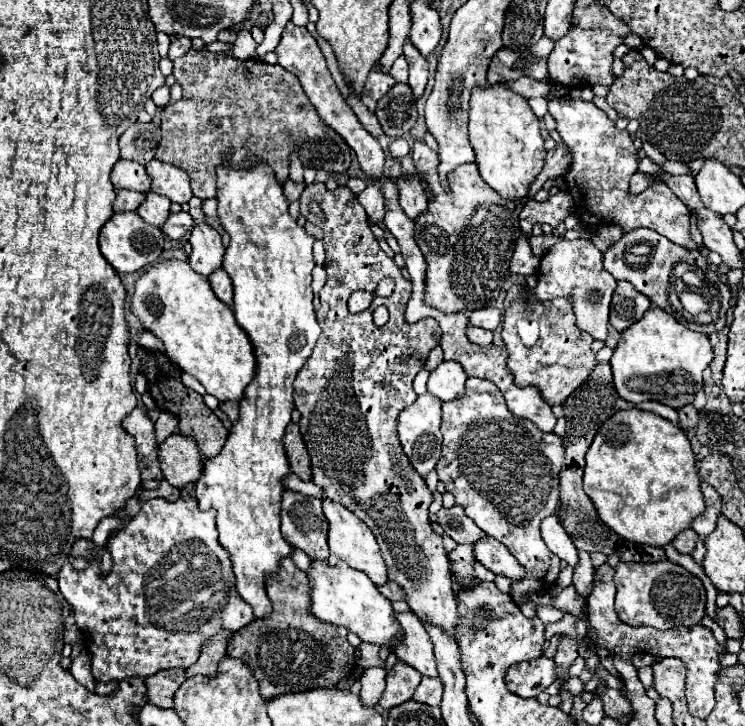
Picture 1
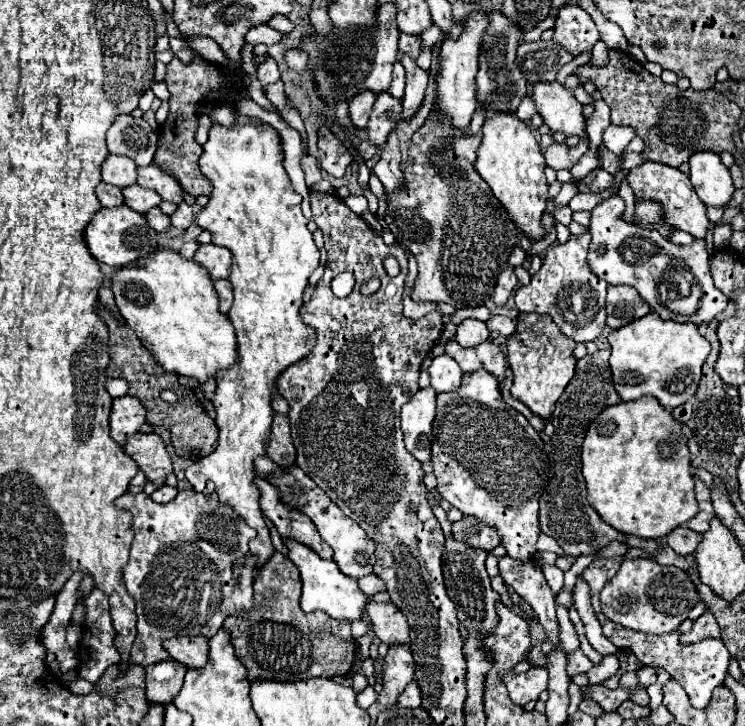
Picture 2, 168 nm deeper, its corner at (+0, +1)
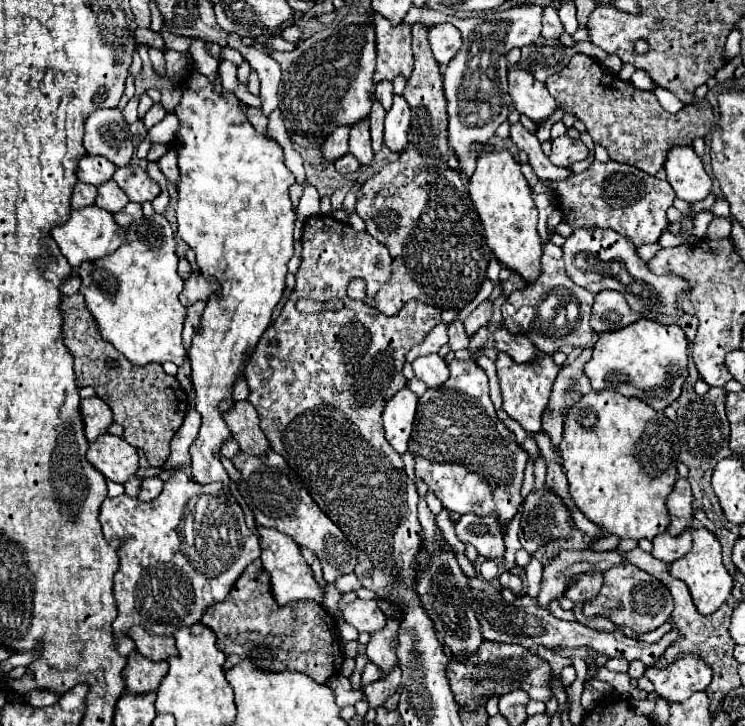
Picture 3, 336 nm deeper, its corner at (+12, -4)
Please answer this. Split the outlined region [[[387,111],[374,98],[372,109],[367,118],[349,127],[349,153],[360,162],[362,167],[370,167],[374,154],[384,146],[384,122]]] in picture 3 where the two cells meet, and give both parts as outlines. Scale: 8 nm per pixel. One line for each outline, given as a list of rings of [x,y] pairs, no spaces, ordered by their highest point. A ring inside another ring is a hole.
[[[374,98],[372,109],[367,117],[370,121],[371,148],[378,153],[384,146],[384,122],[387,111]]]
[[[364,118],[349,127],[349,153],[360,162],[362,167],[370,167],[370,162],[375,158],[371,148],[370,121]]]

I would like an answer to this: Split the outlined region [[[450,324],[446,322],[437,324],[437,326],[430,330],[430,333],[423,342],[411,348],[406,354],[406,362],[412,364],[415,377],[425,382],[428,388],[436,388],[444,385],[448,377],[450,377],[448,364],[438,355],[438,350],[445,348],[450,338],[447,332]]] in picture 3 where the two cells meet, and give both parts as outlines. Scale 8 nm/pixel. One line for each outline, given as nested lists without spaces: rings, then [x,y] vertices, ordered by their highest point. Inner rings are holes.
[[[441,322],[432,328],[423,342],[408,351],[406,362],[411,364],[420,356],[429,356],[429,354],[438,353],[438,350],[445,348],[450,338],[447,332],[450,324]]]
[[[438,353],[420,356],[412,363],[415,377],[426,383],[428,388],[436,388],[446,383],[450,372],[448,364]]]

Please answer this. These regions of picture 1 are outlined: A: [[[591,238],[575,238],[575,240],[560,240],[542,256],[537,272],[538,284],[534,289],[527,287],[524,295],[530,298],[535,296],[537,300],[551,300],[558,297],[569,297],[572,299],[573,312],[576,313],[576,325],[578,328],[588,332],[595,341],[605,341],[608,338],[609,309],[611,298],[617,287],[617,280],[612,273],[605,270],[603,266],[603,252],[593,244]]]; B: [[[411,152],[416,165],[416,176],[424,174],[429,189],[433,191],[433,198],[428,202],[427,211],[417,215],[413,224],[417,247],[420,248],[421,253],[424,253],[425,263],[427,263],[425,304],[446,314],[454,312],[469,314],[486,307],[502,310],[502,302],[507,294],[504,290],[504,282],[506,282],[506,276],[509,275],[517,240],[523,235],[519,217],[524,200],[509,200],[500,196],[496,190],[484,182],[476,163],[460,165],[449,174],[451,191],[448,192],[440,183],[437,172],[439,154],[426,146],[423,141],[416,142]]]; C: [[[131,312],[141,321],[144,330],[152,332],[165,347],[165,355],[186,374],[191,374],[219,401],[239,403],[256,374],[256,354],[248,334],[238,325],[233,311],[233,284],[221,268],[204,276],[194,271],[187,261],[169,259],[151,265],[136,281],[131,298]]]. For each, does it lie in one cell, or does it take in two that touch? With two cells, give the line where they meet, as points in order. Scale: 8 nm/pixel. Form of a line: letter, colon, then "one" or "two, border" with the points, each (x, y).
A: one
B: one
C: two, border (207, 276), (213, 293), (232, 307)

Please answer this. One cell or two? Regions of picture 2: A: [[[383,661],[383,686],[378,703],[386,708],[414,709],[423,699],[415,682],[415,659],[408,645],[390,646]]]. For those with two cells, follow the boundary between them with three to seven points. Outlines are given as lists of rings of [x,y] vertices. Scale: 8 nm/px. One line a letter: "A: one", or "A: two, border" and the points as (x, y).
A: two, border (414, 681), (412, 680), (399, 693), (396, 705)

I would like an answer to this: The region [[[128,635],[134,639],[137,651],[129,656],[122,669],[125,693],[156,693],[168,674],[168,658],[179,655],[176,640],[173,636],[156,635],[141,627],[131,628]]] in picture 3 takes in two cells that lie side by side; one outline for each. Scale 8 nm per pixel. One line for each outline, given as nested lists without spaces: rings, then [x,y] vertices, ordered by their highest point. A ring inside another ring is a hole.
[[[141,627],[131,628],[128,635],[134,639],[138,653],[152,662],[167,661],[179,655],[173,636],[156,635]]]
[[[138,651],[132,653],[121,673],[125,683],[125,693],[136,695],[156,693],[168,674],[168,669],[167,661],[152,662]]]

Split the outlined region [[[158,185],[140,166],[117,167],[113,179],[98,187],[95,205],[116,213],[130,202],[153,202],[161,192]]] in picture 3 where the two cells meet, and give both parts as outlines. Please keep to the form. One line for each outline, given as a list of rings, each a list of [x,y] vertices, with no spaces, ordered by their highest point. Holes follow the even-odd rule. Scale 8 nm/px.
[[[140,166],[117,167],[114,182],[126,193],[130,202],[153,202],[159,196],[161,189]]]
[[[110,180],[103,186],[98,187],[99,197],[96,197],[95,205],[108,210],[108,212],[120,212],[128,203],[130,199],[126,193],[116,185],[114,180]]]

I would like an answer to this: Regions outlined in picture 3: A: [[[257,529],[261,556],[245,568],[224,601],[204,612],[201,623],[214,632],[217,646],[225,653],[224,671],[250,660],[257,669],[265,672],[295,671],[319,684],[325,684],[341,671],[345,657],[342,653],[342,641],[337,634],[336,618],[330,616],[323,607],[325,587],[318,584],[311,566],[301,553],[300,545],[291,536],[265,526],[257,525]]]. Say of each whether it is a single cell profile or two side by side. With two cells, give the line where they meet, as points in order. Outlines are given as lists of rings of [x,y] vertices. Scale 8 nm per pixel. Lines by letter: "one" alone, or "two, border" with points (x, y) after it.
A: two, border (260, 557), (263, 567), (269, 573), (273, 597), (281, 605), (312, 601), (322, 607)

